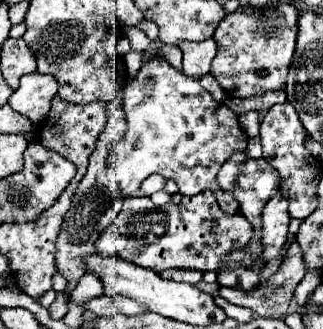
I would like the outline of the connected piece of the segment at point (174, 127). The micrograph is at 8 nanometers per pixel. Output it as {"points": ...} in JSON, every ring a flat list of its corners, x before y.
{"points":[[148,57,142,61,138,75,126,83,122,107,128,129,124,137,110,147,108,181,118,185,124,197,139,189,148,175,160,173,166,179,174,179,182,195,196,195,210,189,224,213,238,213,236,199,216,183,216,173,222,163,234,151,242,151,248,145,248,137,240,129,236,113,228,105,214,101,212,95,202,89,200,81,184,77,182,71,176,71,162,57]]}

